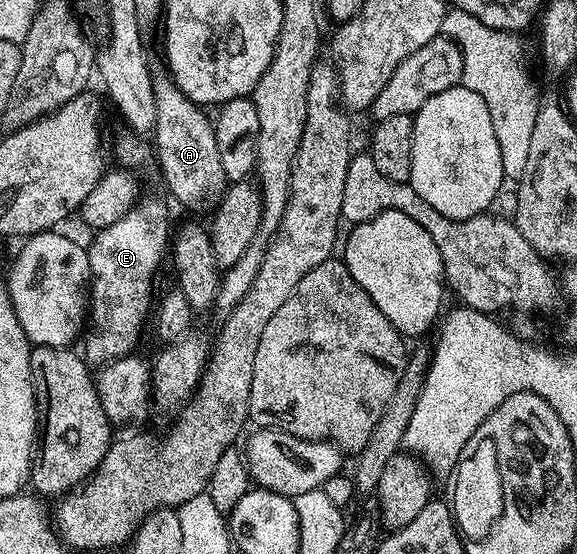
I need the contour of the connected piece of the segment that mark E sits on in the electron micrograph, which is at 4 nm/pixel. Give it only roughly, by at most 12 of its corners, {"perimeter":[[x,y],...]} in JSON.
{"perimeter":[[142,197],[87,246],[90,364],[138,349],[171,240]]}

